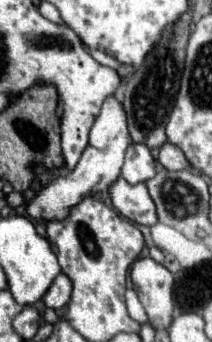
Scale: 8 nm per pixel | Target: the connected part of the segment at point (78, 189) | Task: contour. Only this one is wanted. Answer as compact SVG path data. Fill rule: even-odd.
M108 98L102 106L100 116L96 118L92 130L90 130L90 142L78 162L78 166L70 172L66 172L64 176L56 176L52 178L52 182L48 182L44 188L40 188L40 192L28 202L26 212L28 218L34 220L64 220L64 216L68 216L68 208L74 208L84 196L92 196L92 194L100 194L100 192L108 192L108 188L120 178L120 168L124 162L124 152L130 144L130 136L128 136L128 128L126 128L126 114L122 104L116 98Z

